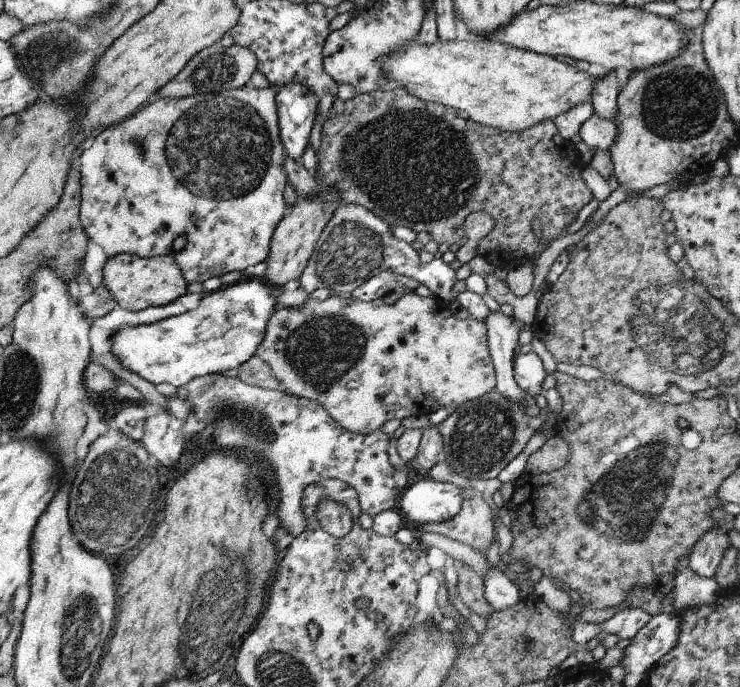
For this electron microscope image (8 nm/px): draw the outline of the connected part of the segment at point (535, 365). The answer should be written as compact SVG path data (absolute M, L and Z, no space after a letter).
M536 352L515 355L513 373L516 384L530 396L536 398L544 393L543 382L547 372Z

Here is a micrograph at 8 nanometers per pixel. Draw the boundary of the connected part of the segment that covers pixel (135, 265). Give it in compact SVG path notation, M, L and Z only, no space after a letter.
M119 254L109 258L100 272L103 275L101 284L114 296L120 308L131 312L170 304L188 293L189 284L173 254L150 258Z

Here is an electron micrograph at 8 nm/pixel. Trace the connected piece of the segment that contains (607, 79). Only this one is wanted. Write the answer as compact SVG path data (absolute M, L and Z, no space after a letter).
M616 71L607 72L594 84L592 90L592 106L594 114L602 120L616 120L618 116L618 78Z

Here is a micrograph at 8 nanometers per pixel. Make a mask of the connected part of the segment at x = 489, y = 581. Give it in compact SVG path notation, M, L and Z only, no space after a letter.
M490 563L490 570L483 578L484 598L495 611L506 610L518 604L521 600L519 588L514 582L506 577L504 573L494 564Z

